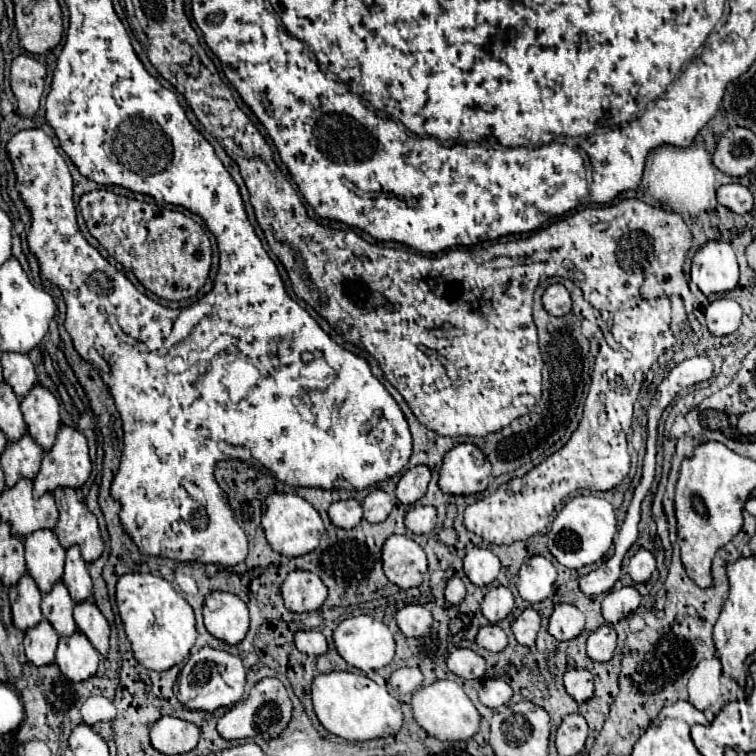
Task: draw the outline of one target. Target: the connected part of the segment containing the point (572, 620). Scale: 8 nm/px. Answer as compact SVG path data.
M559 604L555 606L549 618L549 634L557 640L571 640L577 638L585 628L585 616L573 604Z

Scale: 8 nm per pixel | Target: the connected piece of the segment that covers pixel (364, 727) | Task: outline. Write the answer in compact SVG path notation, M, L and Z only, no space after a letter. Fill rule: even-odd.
M329 672L313 680L313 708L325 730L345 740L373 740L393 736L403 726L403 712L397 698L363 672Z

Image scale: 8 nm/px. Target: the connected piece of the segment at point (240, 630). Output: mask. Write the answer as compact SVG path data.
M213 592L203 604L205 628L229 646L239 644L249 630L249 610L235 594Z

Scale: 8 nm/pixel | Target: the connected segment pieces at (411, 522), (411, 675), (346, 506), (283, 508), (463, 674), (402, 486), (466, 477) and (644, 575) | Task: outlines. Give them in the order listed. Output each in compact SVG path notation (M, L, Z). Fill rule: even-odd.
M415 504L405 514L405 526L413 534L431 534L437 526L437 510L433 506Z
M399 668L391 674L389 682L393 690L399 694L413 694L421 686L423 674L419 668Z
M339 500L329 506L329 518L335 526L351 530L353 526L357 526L357 522L361 522L363 510L357 500Z
M271 494L271 496L267 496L261 526L265 530L265 538L267 538L269 546L275 552L289 556L289 558L313 552L319 546L321 534L325 532L325 526L323 526L319 512L297 494Z
M457 648L449 658L447 658L449 670L465 680L471 678L481 678L485 674L485 660L477 652L469 648Z
M415 466L415 468L409 468L399 484L397 484L397 490L395 490L395 496L399 498L401 504L409 506L417 500L421 500L427 492L427 484L429 484L429 478L431 478L431 472L427 466Z
M459 444L443 458L439 470L439 488L445 494L471 496L487 488L491 466L475 444Z
M639 550L627 568L629 576L633 578L633 582L647 582L651 578L651 574L655 572L655 558L649 550Z

